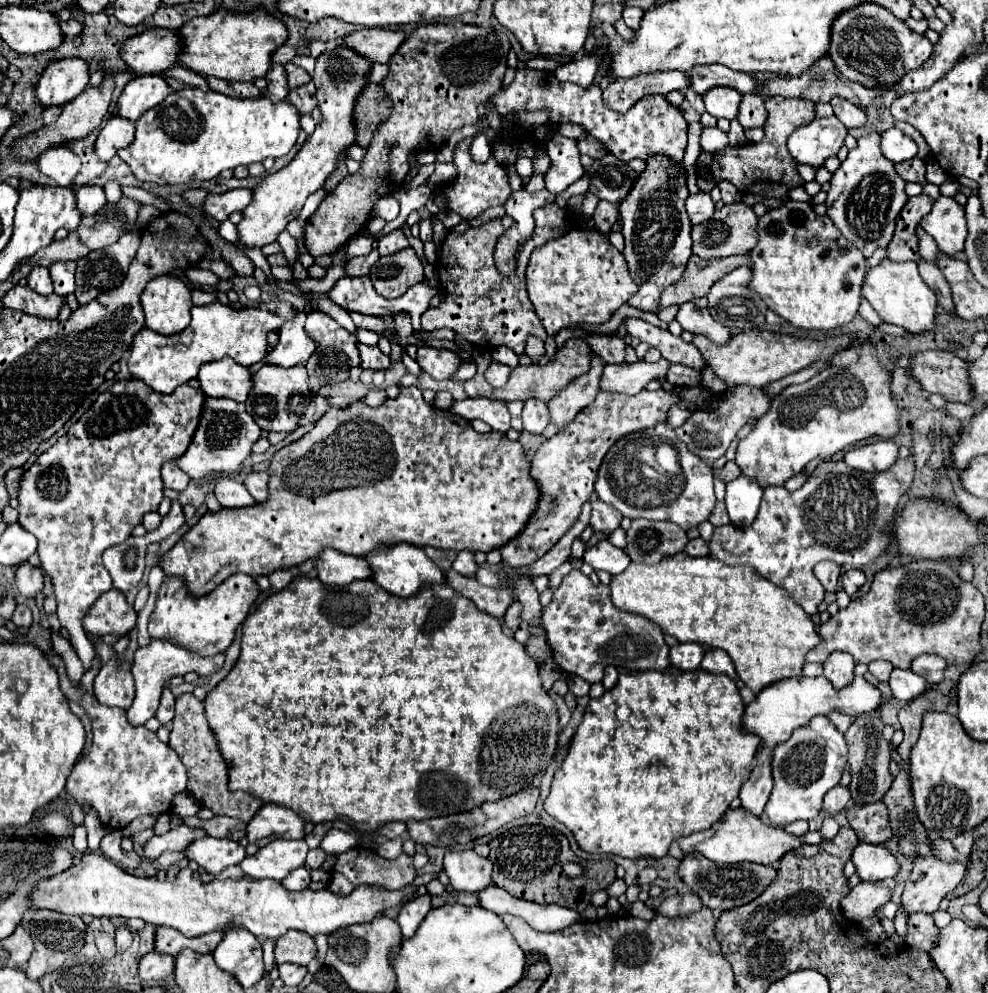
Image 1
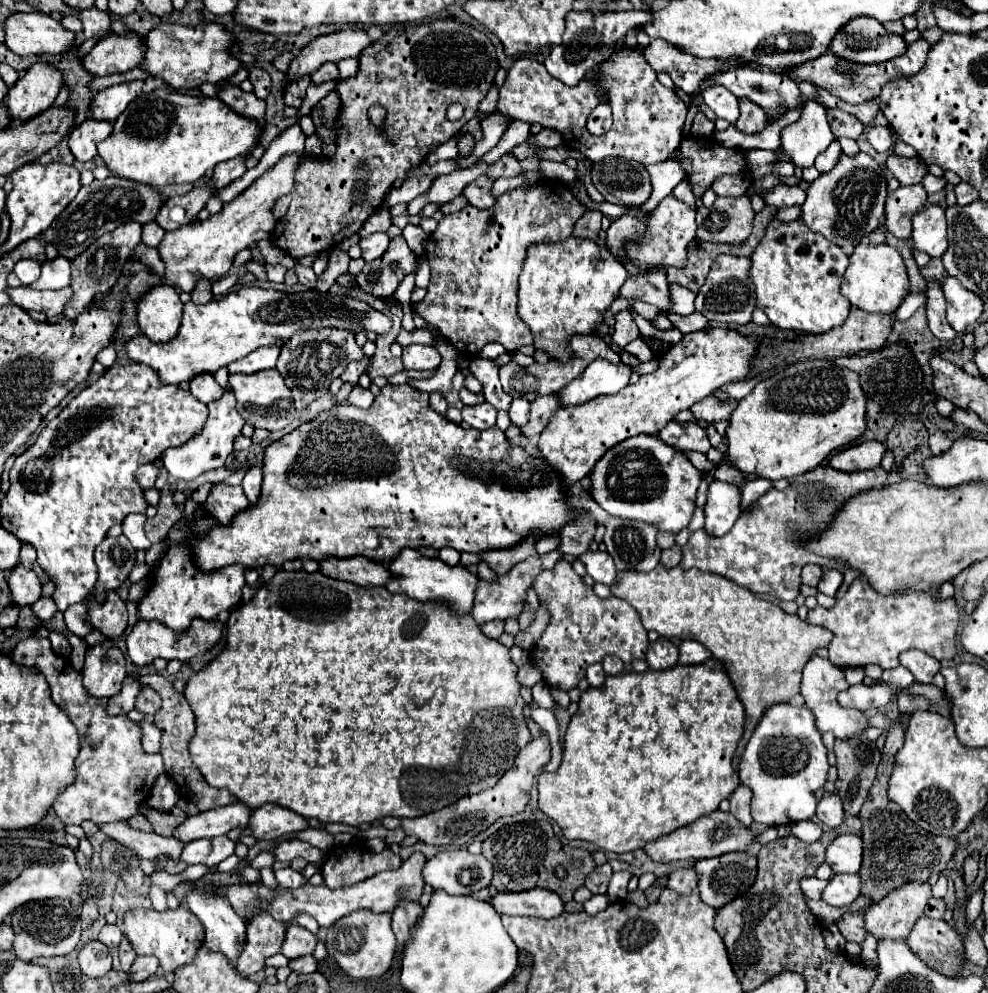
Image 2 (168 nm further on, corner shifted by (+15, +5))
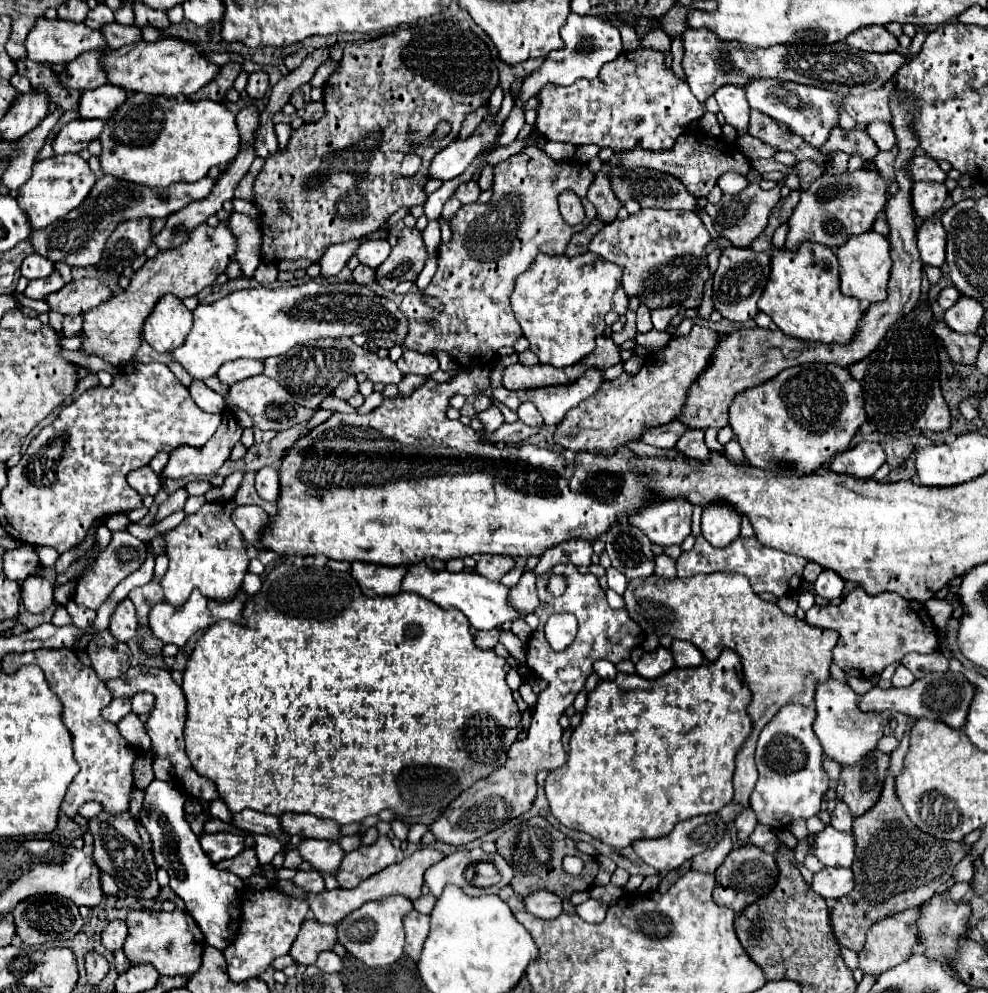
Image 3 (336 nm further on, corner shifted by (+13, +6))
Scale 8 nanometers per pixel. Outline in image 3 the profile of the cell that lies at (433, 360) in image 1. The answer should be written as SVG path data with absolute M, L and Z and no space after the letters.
M404 350L402 358L398 360L398 370L402 374L422 374L422 376L430 376L430 374L434 374L438 370L438 360L432 354Z

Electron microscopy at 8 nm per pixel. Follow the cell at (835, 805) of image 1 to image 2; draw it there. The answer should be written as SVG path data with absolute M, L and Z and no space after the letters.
M826 783L824 789L828 791L828 797L822 797L818 801L818 809L816 809L816 817L826 823L828 827L836 829L842 819L844 819L844 809L842 809L842 799L834 793L834 785L832 783Z

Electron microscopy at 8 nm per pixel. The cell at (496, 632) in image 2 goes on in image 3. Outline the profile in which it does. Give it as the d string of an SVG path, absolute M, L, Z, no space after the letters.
M496 626L496 628L490 630L490 632L476 632L476 634L474 634L474 642L476 642L476 646L482 648L482 650L492 650L492 648L498 644L500 632L502 632L502 626Z

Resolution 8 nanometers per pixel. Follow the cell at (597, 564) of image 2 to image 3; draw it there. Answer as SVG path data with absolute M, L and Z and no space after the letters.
M606 568L606 578L608 578L608 588L614 590L616 594L622 594L626 590L626 576L620 574L616 568Z

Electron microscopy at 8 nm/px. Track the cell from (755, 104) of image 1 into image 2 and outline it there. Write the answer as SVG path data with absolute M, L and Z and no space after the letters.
M740 99L740 119L734 123L742 133L762 133L768 125L768 113L748 99Z

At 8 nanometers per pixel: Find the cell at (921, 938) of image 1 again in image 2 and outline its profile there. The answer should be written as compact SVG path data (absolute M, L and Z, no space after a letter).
M920 917L906 943L928 967L938 973L954 977L964 967L964 941L944 919Z

